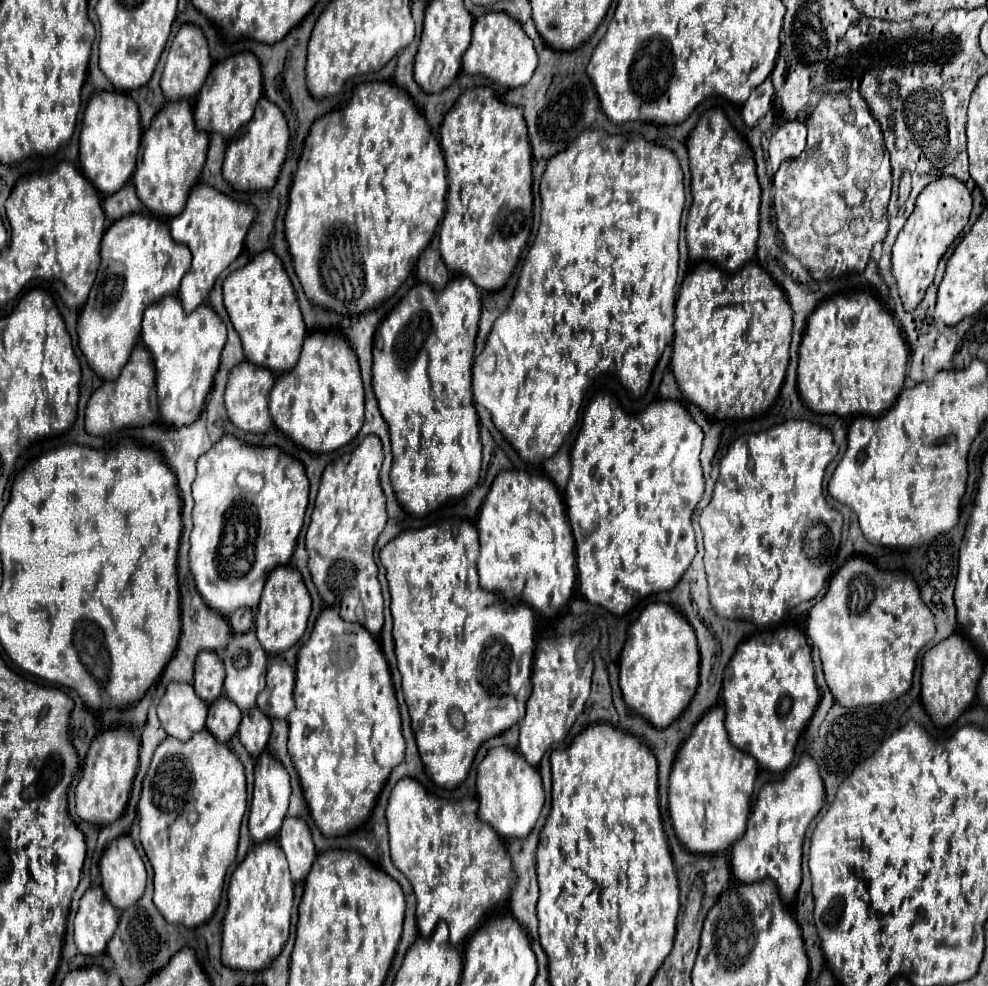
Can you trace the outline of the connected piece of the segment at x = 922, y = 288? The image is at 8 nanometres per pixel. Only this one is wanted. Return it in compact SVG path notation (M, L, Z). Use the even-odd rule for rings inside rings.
M939 177L929 183L915 201L915 209L907 219L905 227L899 231L893 245L893 275L899 285L899 295L905 309L915 309L923 299L927 287L933 283L935 267L945 255L949 245L957 239L969 221L971 195L967 187L955 177Z

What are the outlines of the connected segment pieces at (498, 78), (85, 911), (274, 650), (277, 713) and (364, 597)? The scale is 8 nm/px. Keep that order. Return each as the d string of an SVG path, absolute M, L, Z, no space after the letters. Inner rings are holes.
M487 13L475 21L471 45L463 55L465 73L485 75L491 81L513 89L529 83L535 69L537 53L533 49L533 41L529 41L527 33L521 29L521 25L517 25L513 17L509 17L507 13Z
M91 887L79 901L75 917L75 945L83 955L101 955L117 929L119 913L101 887Z
M291 565L277 567L267 579L263 595L261 595L261 603L257 607L255 633L257 633L257 639L261 641L261 647L269 655L279 655L287 651L289 647L293 647L307 629L309 613L311 613L311 597L303 583L301 573Z
M269 657L267 669L267 685L257 695L257 707L267 717L287 719L293 703L293 687L295 687L295 669L283 657Z
M367 435L353 453L325 467L305 541L309 571L325 605L339 603L345 621L359 623L373 635L379 635L383 627L383 597L373 561L375 541L387 523L387 505L379 479L383 459L381 439Z

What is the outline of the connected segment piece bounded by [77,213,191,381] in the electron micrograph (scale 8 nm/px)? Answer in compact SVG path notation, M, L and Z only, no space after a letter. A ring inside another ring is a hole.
M131 213L131 217L121 217L121 221L115 221L105 231L105 237L101 239L99 257L101 257L101 265L97 271L97 279L95 279L93 289L89 291L89 299L77 319L77 337L79 337L79 349L85 355L89 367L99 377L115 381L117 375L121 373L125 361L129 359L133 345L139 339L145 307L151 303L157 303L165 295L177 295L179 281L189 271L191 253L185 245L179 245L173 241L173 237L169 233L169 225L163 219L143 215L143 213Z

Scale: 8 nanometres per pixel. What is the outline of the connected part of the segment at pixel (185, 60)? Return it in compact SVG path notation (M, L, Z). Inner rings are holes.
M191 23L181 25L181 29L177 31L171 47L169 47L169 55L167 55L167 63L163 69L163 77L161 77L161 89L167 101L179 101L179 99L189 99L195 97L201 89L201 85L205 83L205 77L211 69L211 57L209 57L209 45L207 45L207 37L205 33Z

